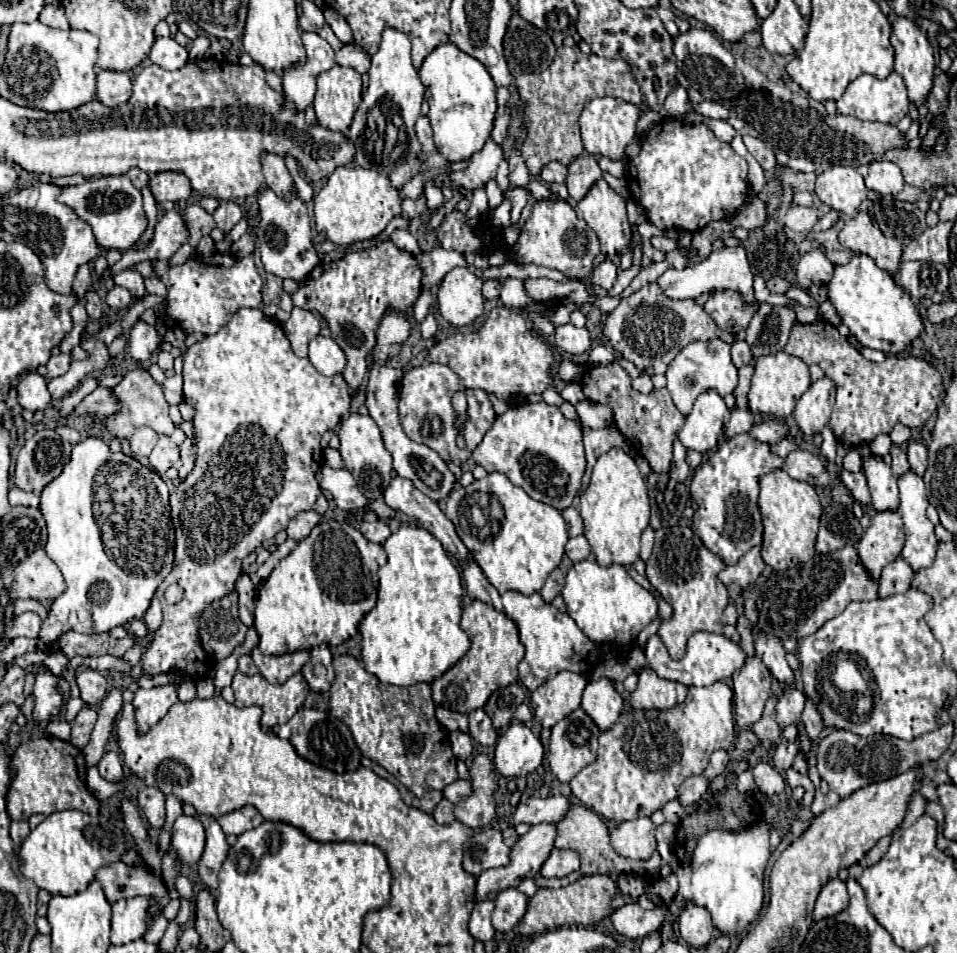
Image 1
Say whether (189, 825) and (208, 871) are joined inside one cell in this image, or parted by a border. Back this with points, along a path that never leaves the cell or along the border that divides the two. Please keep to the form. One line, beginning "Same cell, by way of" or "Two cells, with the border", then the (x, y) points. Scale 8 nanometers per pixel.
Two cells, with the border (196, 866), (197, 863), (200, 861), (200, 858), (202, 857), (205, 848), (205, 830)

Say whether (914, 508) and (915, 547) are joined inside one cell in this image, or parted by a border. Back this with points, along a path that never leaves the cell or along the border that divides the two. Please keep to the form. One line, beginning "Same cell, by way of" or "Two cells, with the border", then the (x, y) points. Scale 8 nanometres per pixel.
Same cell, by way of (918, 528)

